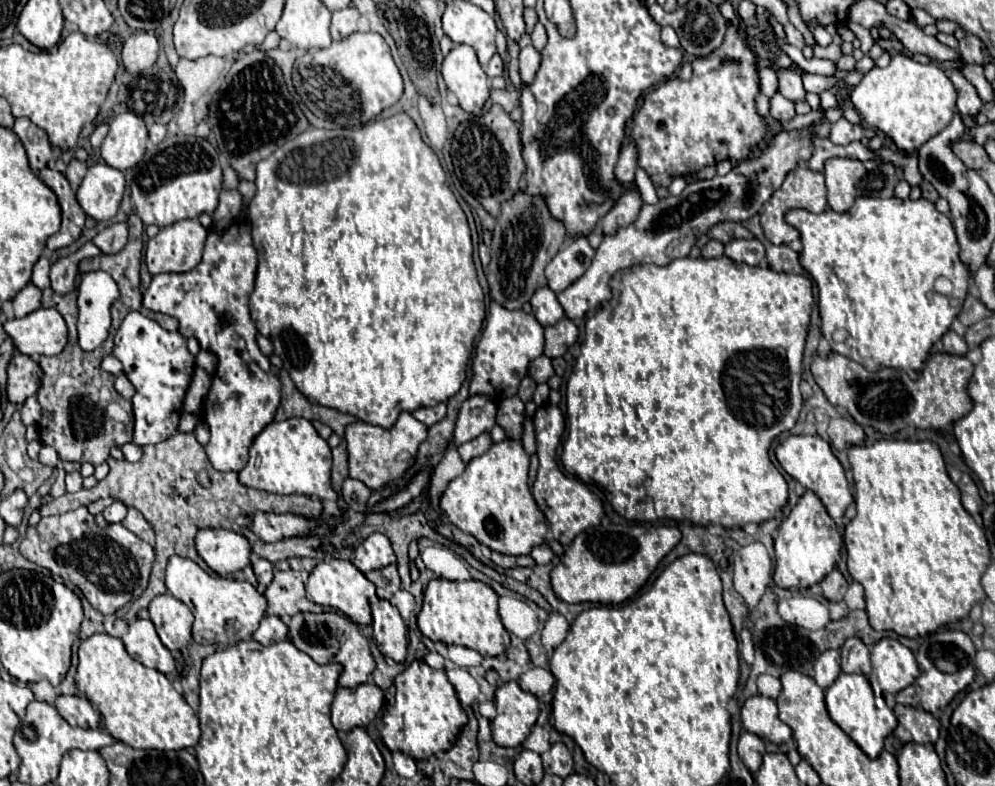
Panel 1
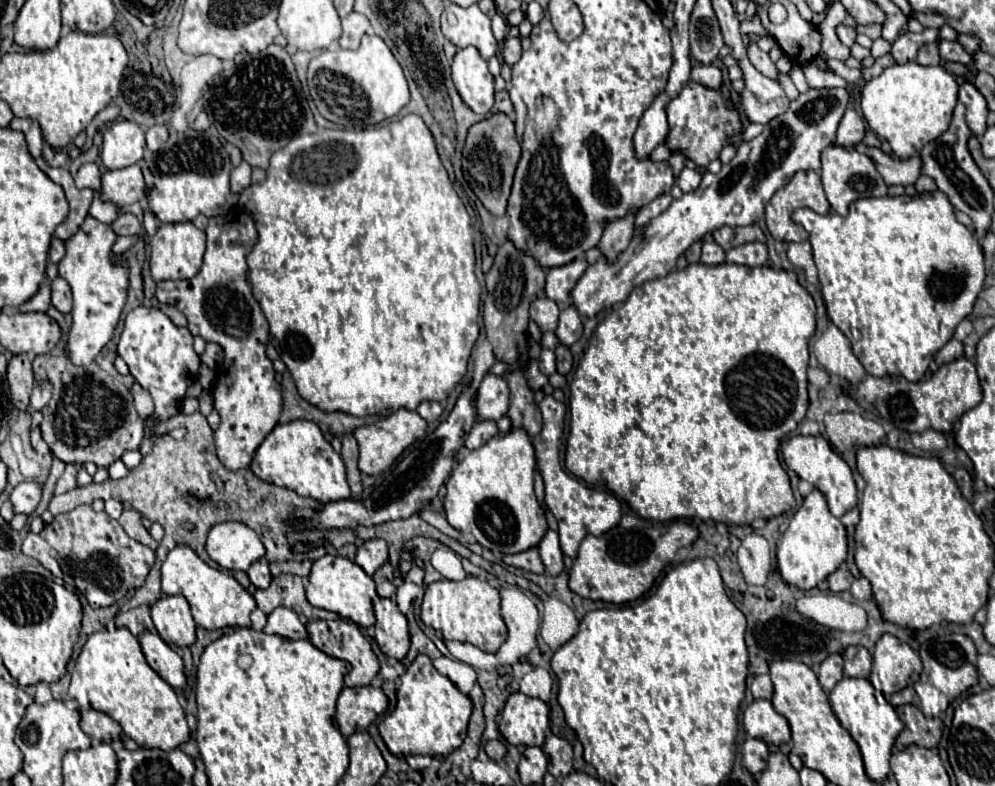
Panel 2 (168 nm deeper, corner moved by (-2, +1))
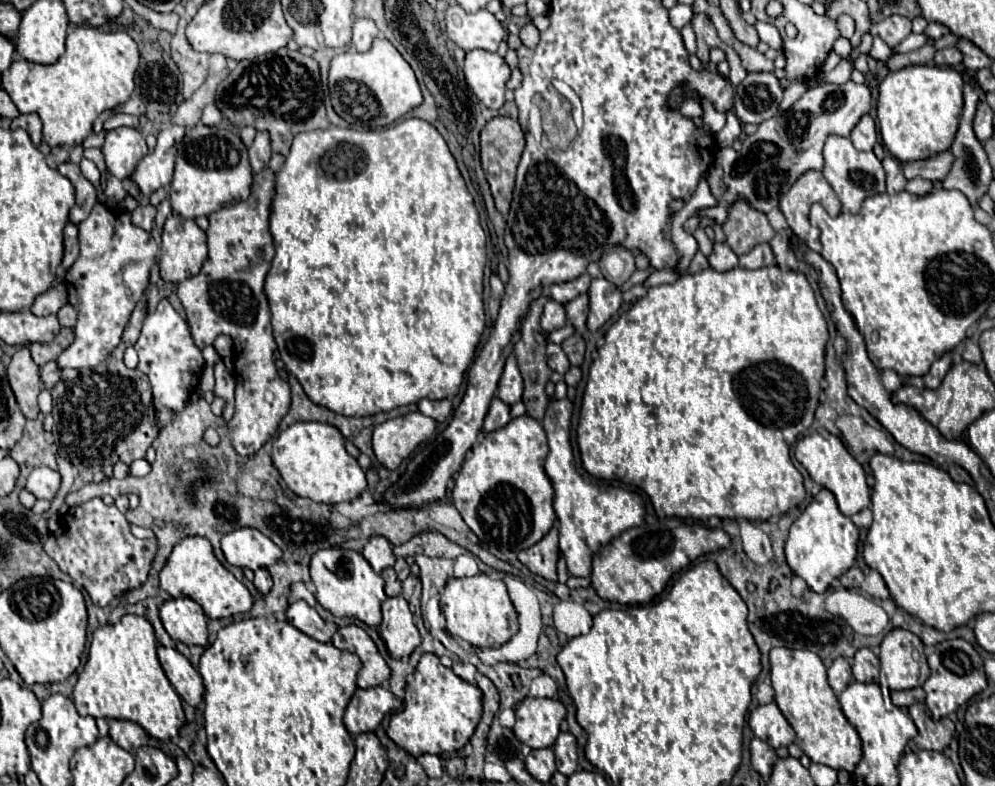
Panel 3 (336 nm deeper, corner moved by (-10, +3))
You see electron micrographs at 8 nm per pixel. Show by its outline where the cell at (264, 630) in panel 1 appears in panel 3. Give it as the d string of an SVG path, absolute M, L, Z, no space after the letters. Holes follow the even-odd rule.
M297 600L293 604L289 604L287 612L285 612L285 620L295 626L297 630L301 630L303 634L319 640L319 642L331 642L333 632L325 626L323 618L317 614L315 608L311 608L307 602Z

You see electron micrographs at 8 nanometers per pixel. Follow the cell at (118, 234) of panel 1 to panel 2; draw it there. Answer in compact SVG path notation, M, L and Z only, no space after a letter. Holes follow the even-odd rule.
M121 214L113 224L111 224L111 228L115 230L115 234L117 236L131 236L131 234L137 234L139 230L141 230L141 224L139 224L139 220L137 220L137 216L135 214Z

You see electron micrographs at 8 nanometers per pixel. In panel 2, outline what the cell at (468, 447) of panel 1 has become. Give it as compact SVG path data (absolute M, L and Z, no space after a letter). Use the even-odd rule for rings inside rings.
M483 420L483 424L475 424L465 440L465 448L475 450L483 446L491 436L495 436L495 432L497 432L497 424L493 420Z

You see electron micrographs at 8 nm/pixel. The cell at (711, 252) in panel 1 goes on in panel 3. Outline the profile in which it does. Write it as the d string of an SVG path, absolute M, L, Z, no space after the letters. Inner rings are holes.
M715 242L713 252L709 256L709 264L711 264L711 268L715 268L719 272L725 272L725 270L735 268L739 262L737 262L737 254L729 248L729 244Z

